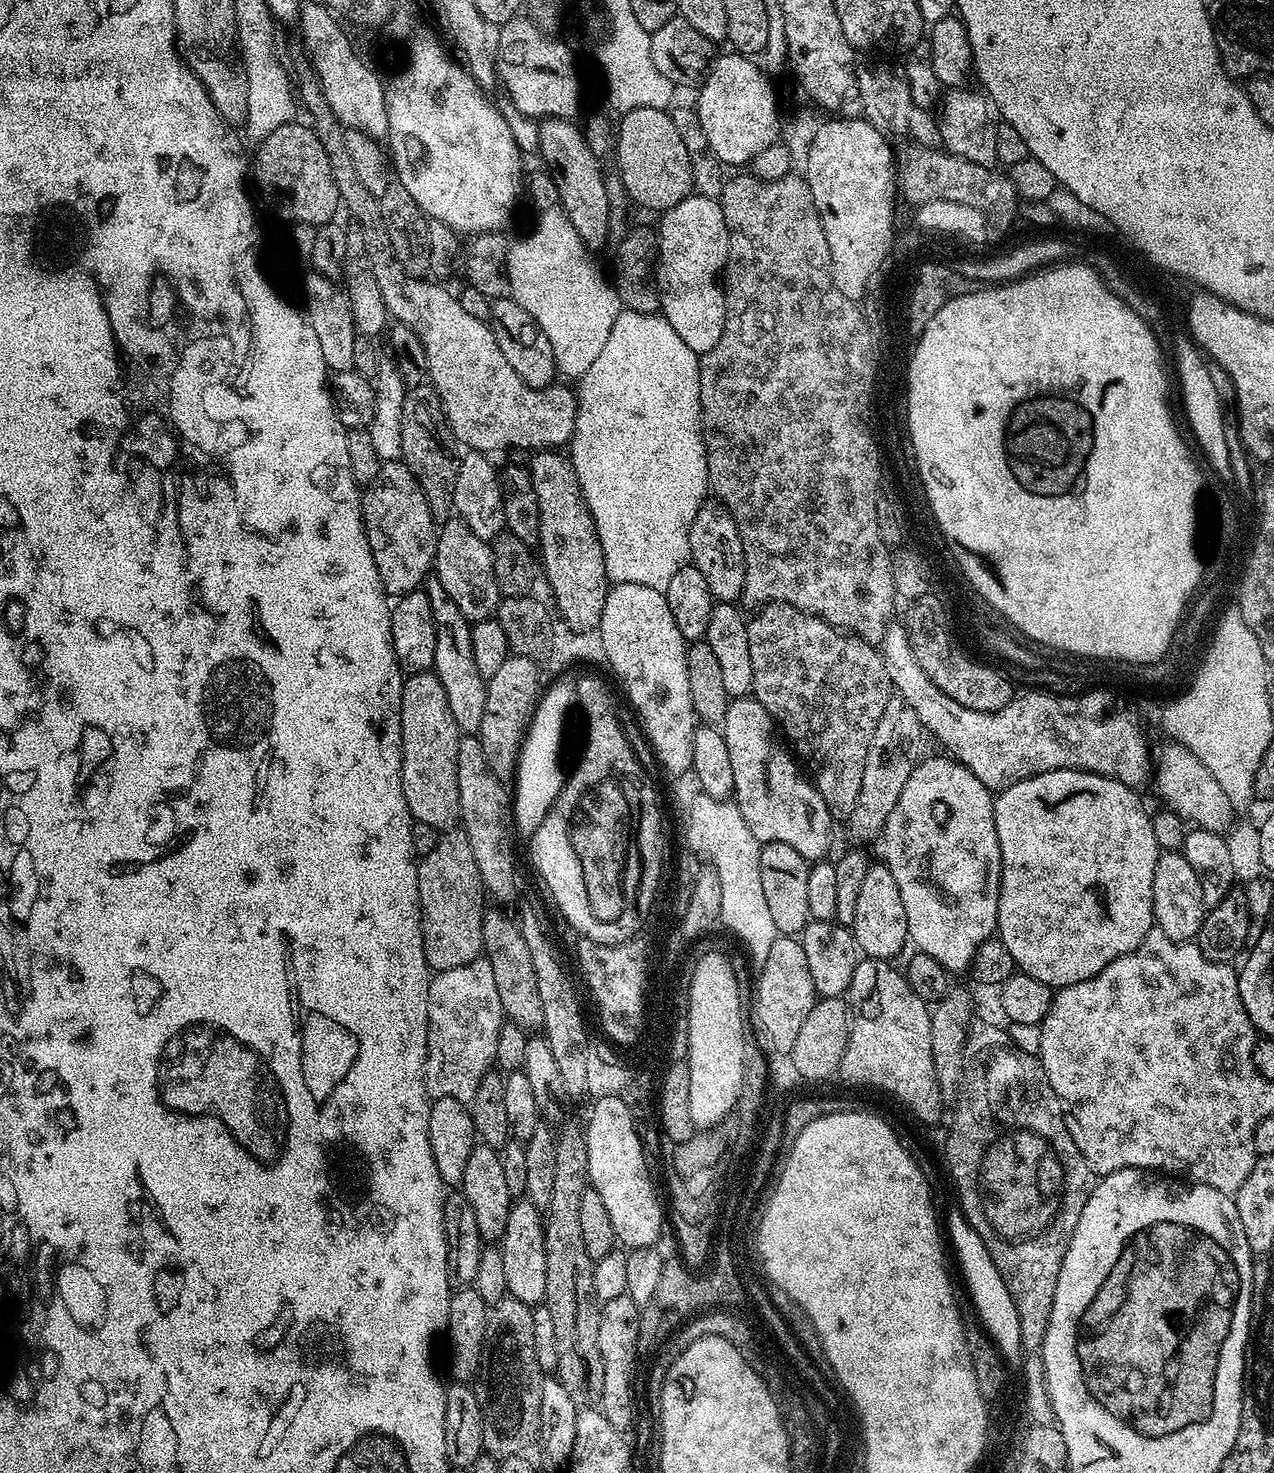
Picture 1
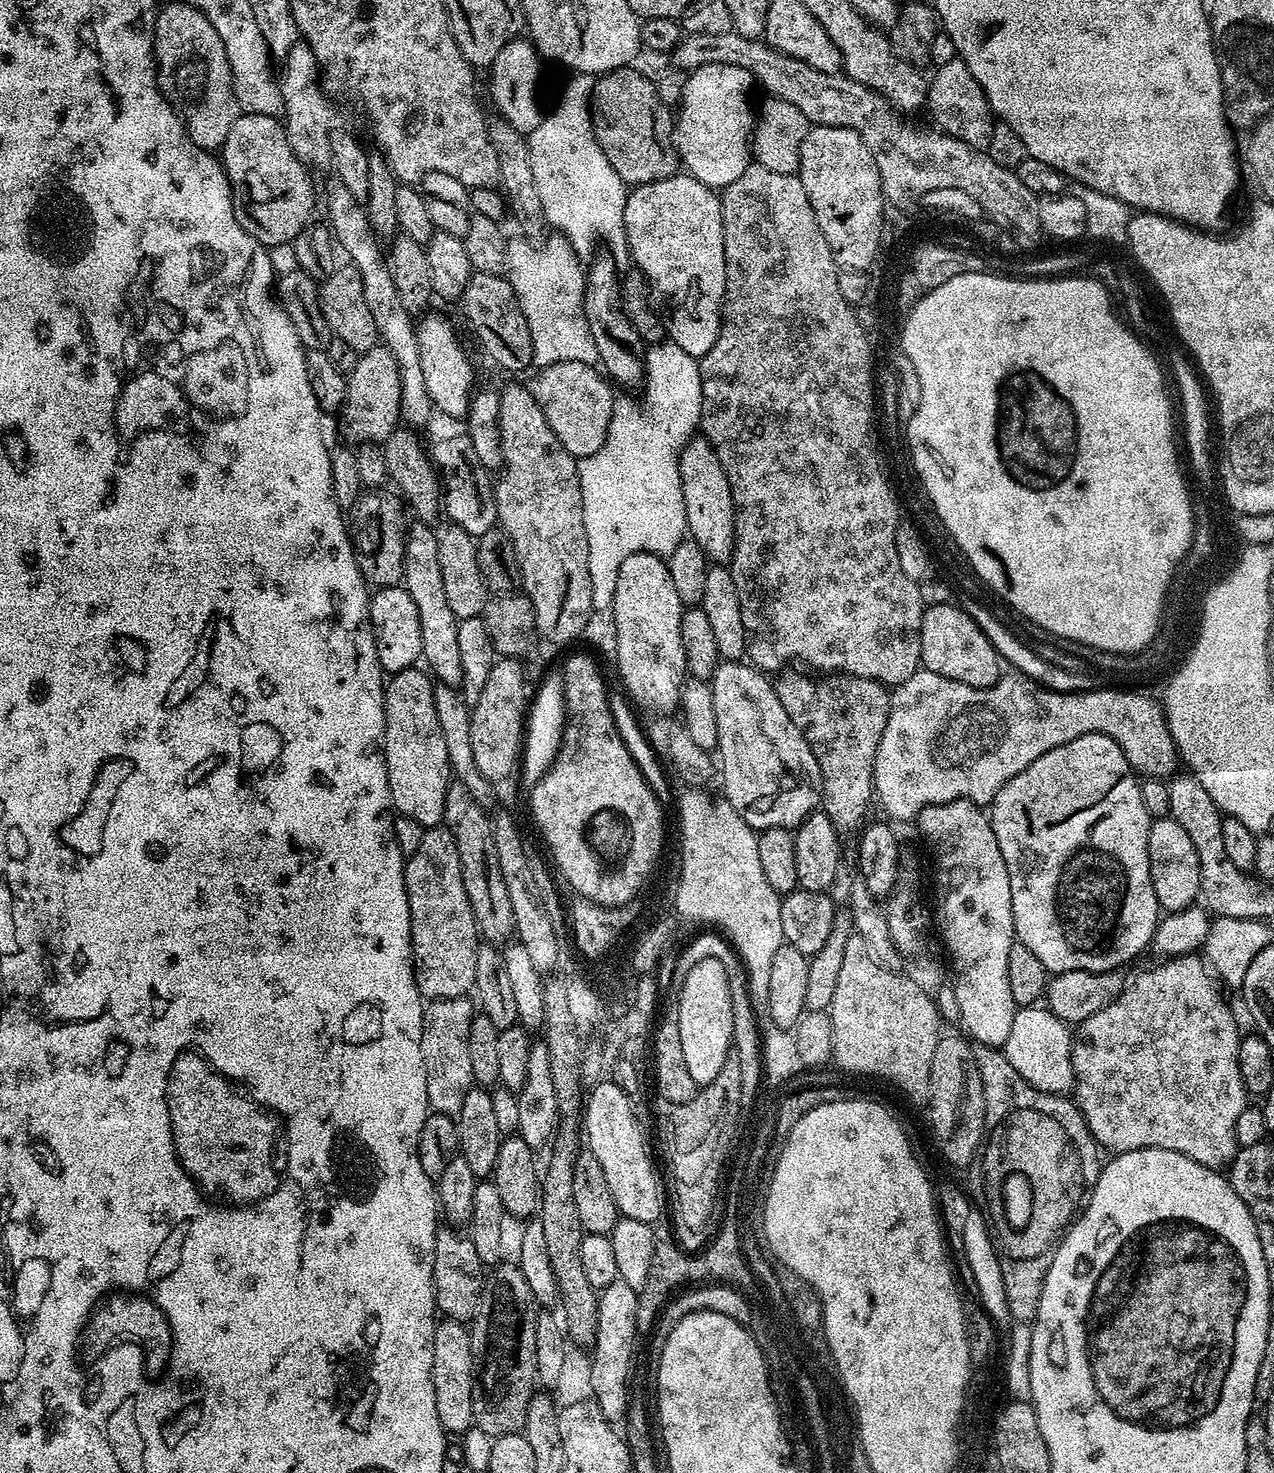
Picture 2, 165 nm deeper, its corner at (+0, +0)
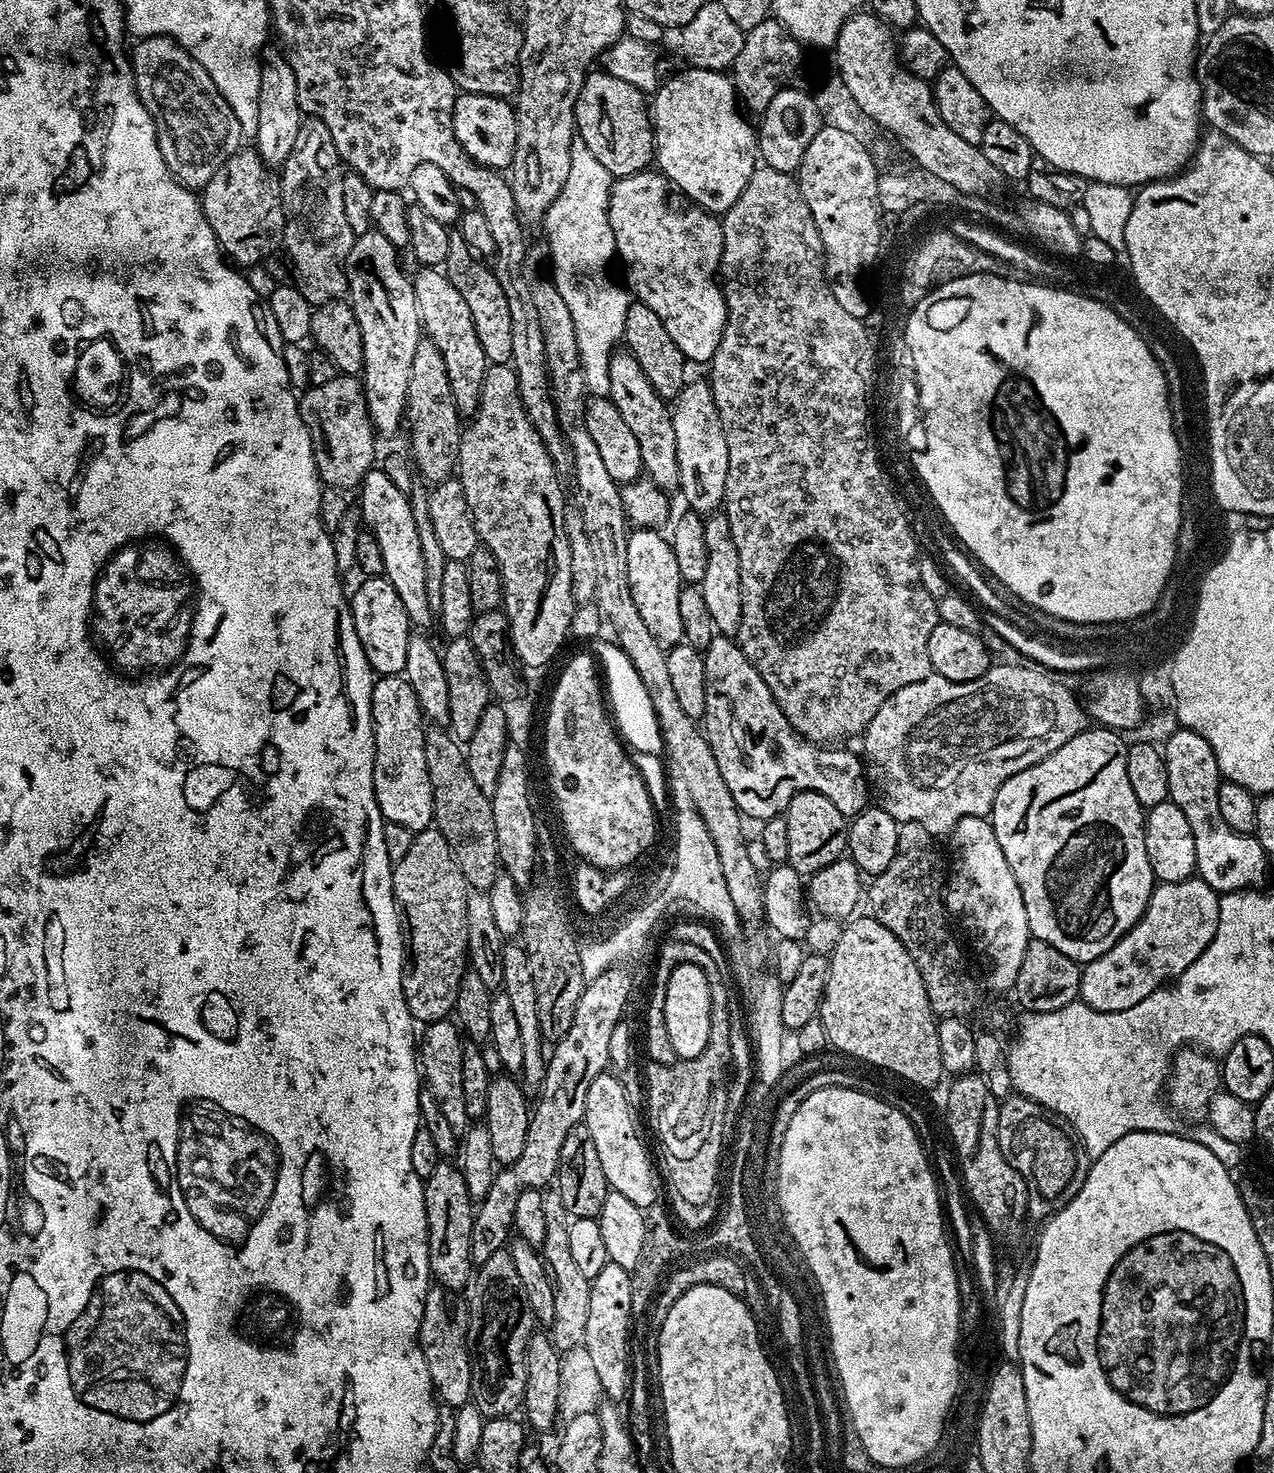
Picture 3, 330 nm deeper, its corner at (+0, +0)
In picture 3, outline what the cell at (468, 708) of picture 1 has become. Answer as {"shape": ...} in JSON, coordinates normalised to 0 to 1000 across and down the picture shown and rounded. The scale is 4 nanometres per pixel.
{"shape":[[[295,316],[286,323],[281,336],[285,358],[292,361],[294,365],[297,365],[297,371],[300,373],[300,390],[306,395],[306,398],[309,398],[312,406],[316,406],[316,411],[319,411],[319,417],[324,427],[338,427],[341,416],[338,414],[337,404],[334,403],[330,366],[328,365],[328,358],[326,357],[321,335],[312,333],[312,330],[309,330],[301,317]]]}

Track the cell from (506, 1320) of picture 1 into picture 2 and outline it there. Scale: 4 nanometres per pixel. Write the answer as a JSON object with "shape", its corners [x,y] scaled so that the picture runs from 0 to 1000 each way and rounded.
{"shape":[[[393,857],[392,859],[387,860],[385,863],[382,864],[380,870],[380,875],[377,879],[377,886],[372,894],[372,900],[374,899],[374,904],[372,902],[372,918],[375,921],[375,925],[372,929],[375,944],[371,944],[370,946],[370,951],[372,952],[372,967],[373,969],[378,969],[379,972],[385,974],[388,976],[394,974],[407,972],[411,970],[414,960],[414,955],[416,955],[416,949],[419,946],[419,943],[422,940],[421,936],[421,894],[422,893],[422,886],[419,878],[416,878],[416,872],[413,871],[413,868],[410,868],[410,862],[404,857],[395,858],[396,857]]]}

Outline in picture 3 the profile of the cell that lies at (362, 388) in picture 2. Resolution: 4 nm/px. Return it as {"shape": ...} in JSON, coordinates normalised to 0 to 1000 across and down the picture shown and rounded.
{"shape":[[[265,254],[262,257],[262,259],[253,259],[238,264],[234,274],[237,286],[240,286],[242,294],[245,298],[246,314],[248,314],[248,320],[251,322],[252,329],[268,333],[282,332],[283,328],[286,327],[286,323],[293,317],[292,312],[295,310],[295,299],[297,299],[297,294],[292,289],[292,284],[287,276],[285,260],[279,255]]]}

